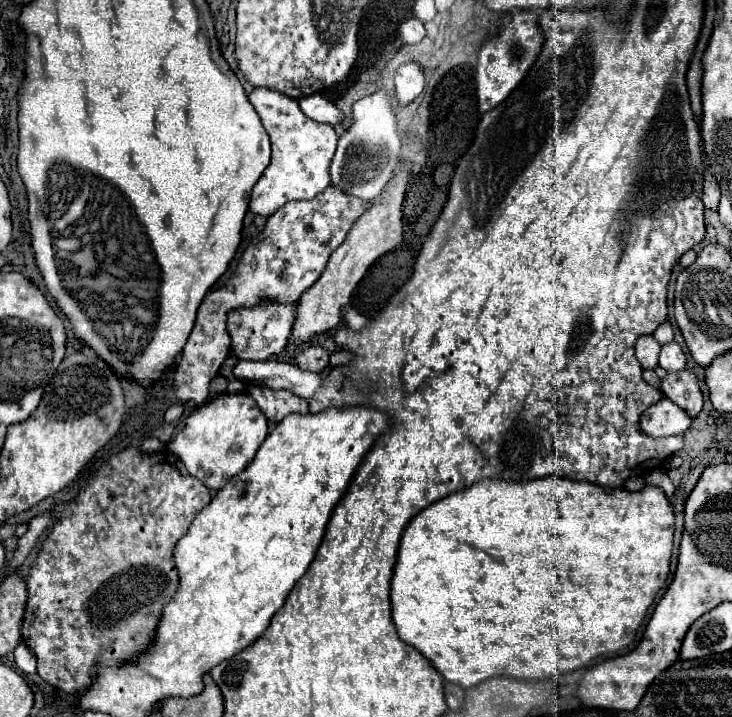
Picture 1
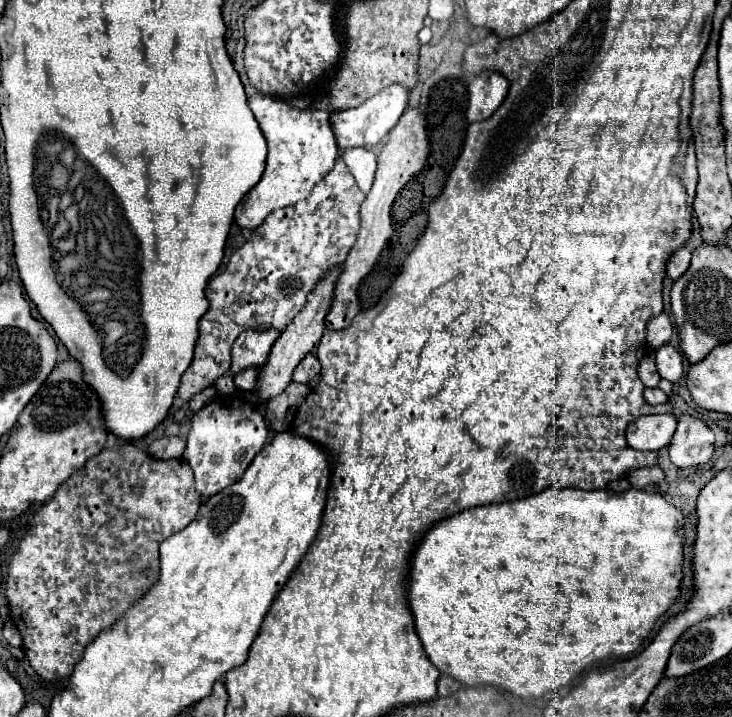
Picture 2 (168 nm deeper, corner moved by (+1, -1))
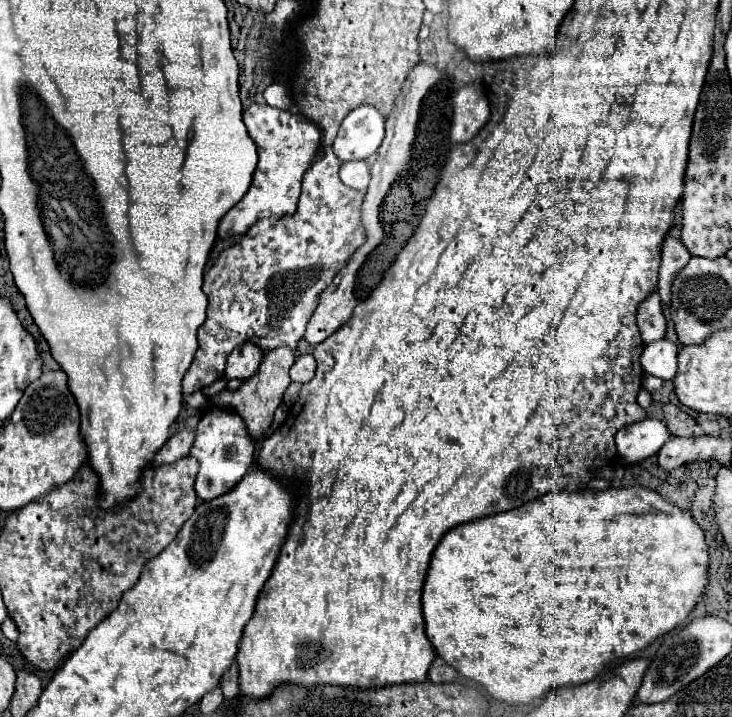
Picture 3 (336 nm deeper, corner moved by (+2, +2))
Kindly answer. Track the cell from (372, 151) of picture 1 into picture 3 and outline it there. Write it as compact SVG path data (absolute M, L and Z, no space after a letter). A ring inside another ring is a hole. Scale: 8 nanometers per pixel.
M348 161L348 163L342 163L338 175L340 175L340 181L344 185L348 185L348 187L368 189L370 171L368 171L368 165L364 161Z

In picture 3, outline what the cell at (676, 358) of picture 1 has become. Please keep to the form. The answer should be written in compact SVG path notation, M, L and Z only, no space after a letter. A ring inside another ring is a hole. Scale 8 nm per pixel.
M670 339L654 341L654 343L646 345L642 351L642 357L640 357L642 369L648 375L660 377L664 381L672 379L678 369L676 367L676 353L678 353L678 347Z

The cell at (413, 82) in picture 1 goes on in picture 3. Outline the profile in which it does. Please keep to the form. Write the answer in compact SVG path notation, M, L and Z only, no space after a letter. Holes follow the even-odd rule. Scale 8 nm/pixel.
M370 105L348 113L332 143L334 155L346 161L362 161L374 155L384 139L384 117Z

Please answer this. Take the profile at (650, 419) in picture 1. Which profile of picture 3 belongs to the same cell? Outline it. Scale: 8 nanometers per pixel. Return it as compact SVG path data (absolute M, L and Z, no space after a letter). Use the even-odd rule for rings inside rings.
M644 419L634 425L626 425L616 433L616 449L622 465L634 465L650 455L656 455L660 447L670 439L670 431L658 419Z

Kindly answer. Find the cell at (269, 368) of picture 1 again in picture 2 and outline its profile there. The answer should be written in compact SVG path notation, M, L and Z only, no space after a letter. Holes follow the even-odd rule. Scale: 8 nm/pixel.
M245 368L243 372L235 374L235 386L239 390L255 390L257 388L257 378L259 378L259 370L257 368Z

